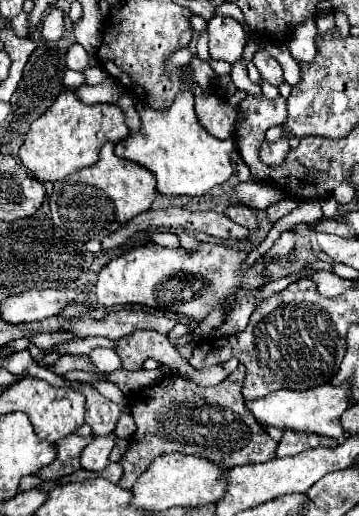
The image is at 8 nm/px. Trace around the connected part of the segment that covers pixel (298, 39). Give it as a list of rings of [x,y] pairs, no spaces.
[[[312,17],[304,19],[296,31],[292,33],[292,39],[288,43],[290,53],[294,59],[298,61],[310,61],[316,55],[316,45],[314,45],[314,37],[316,37],[318,29],[316,29],[316,21]]]

